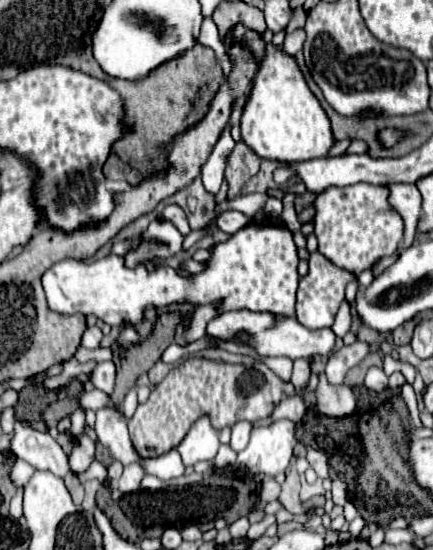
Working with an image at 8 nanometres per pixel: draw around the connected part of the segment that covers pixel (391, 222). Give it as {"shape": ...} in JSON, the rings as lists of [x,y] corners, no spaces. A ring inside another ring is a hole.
{"shape":[[[370,183],[330,187],[316,195],[312,207],[316,211],[314,225],[318,251],[336,267],[346,269],[354,275],[360,275],[364,269],[370,269],[378,259],[392,255],[402,241],[404,221],[398,211],[394,211],[388,203],[388,195],[388,187]]]}

